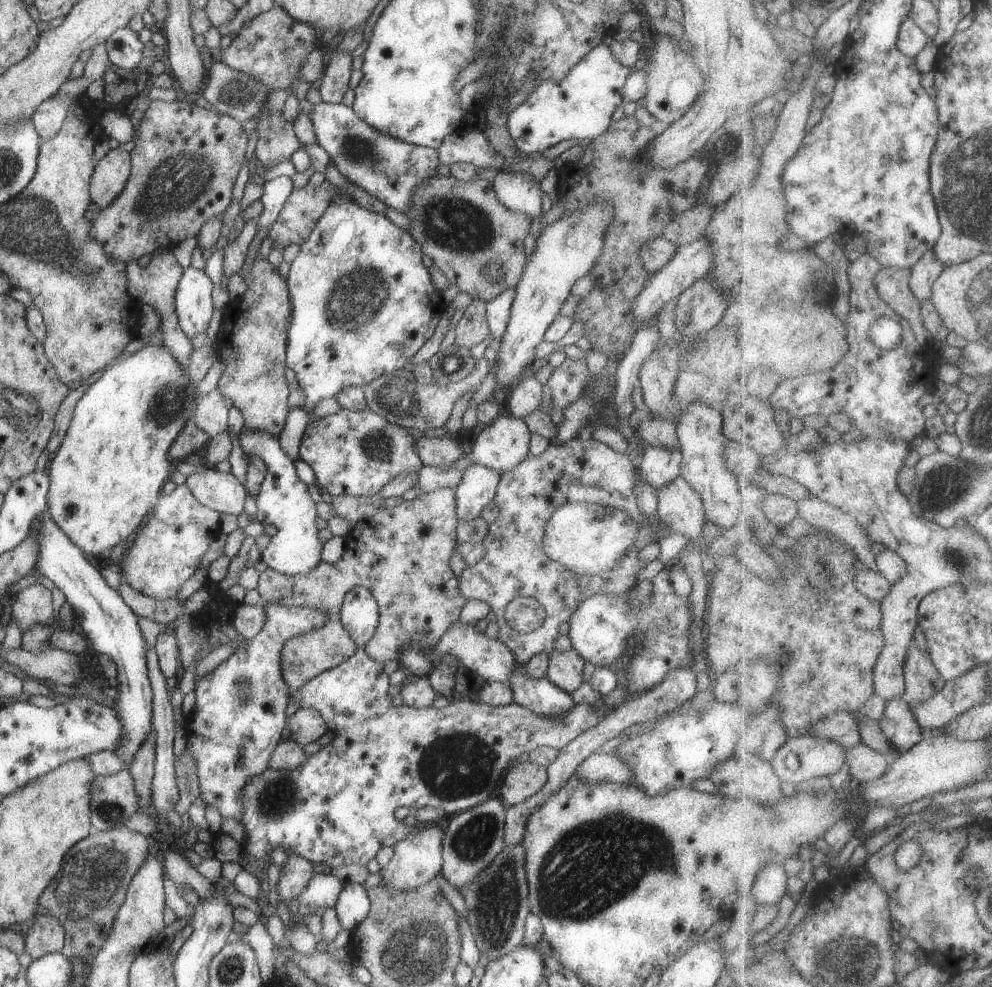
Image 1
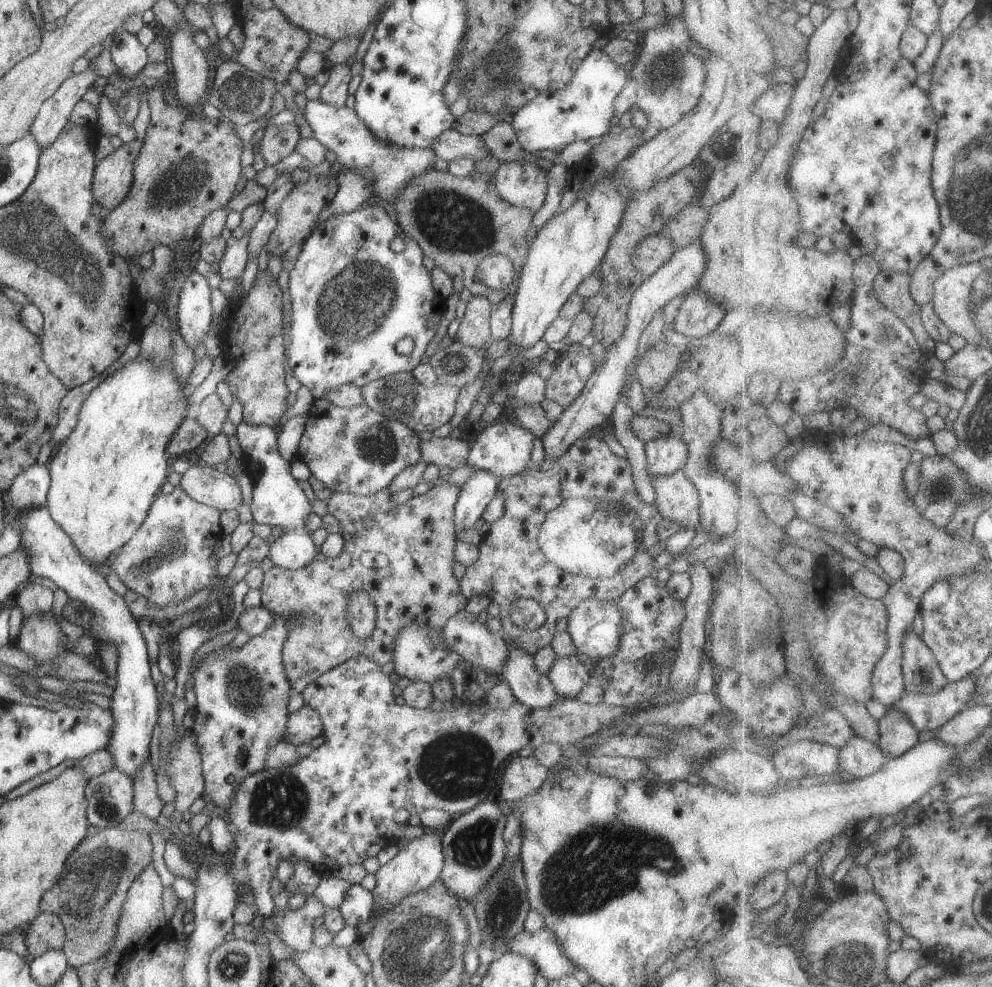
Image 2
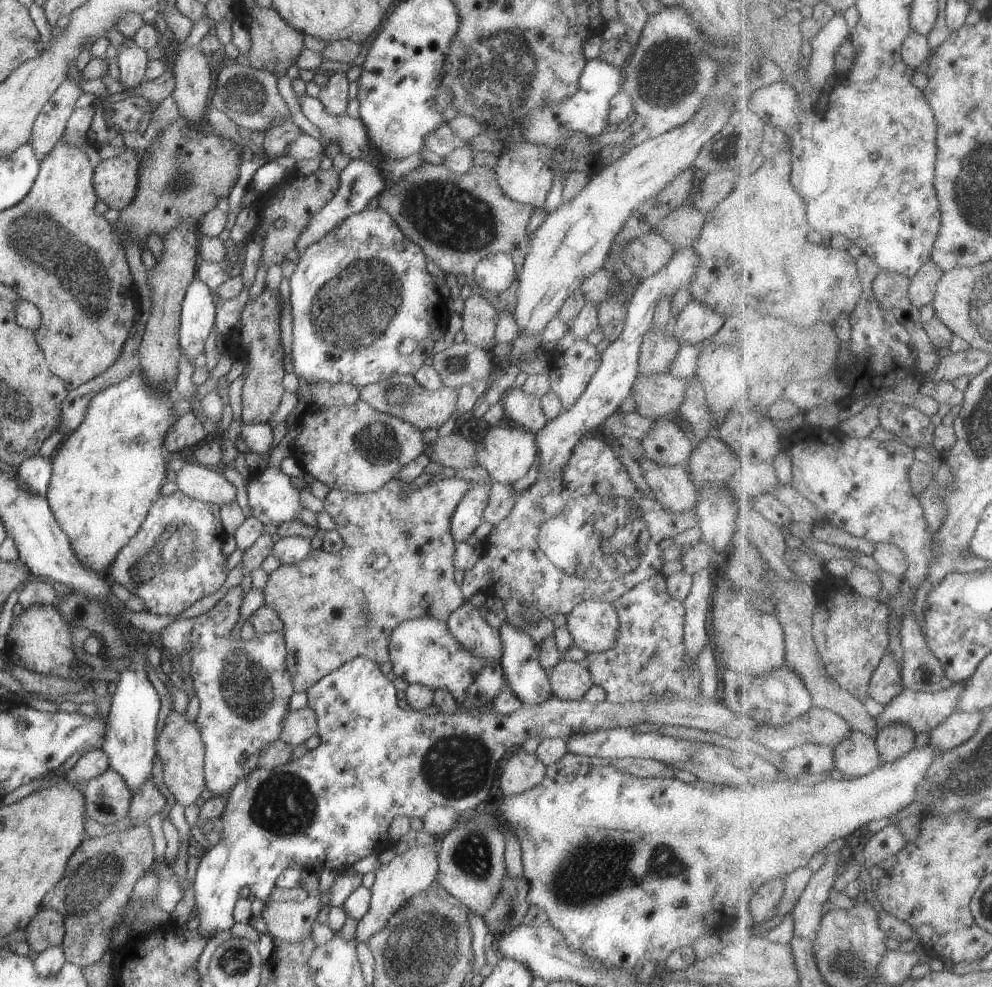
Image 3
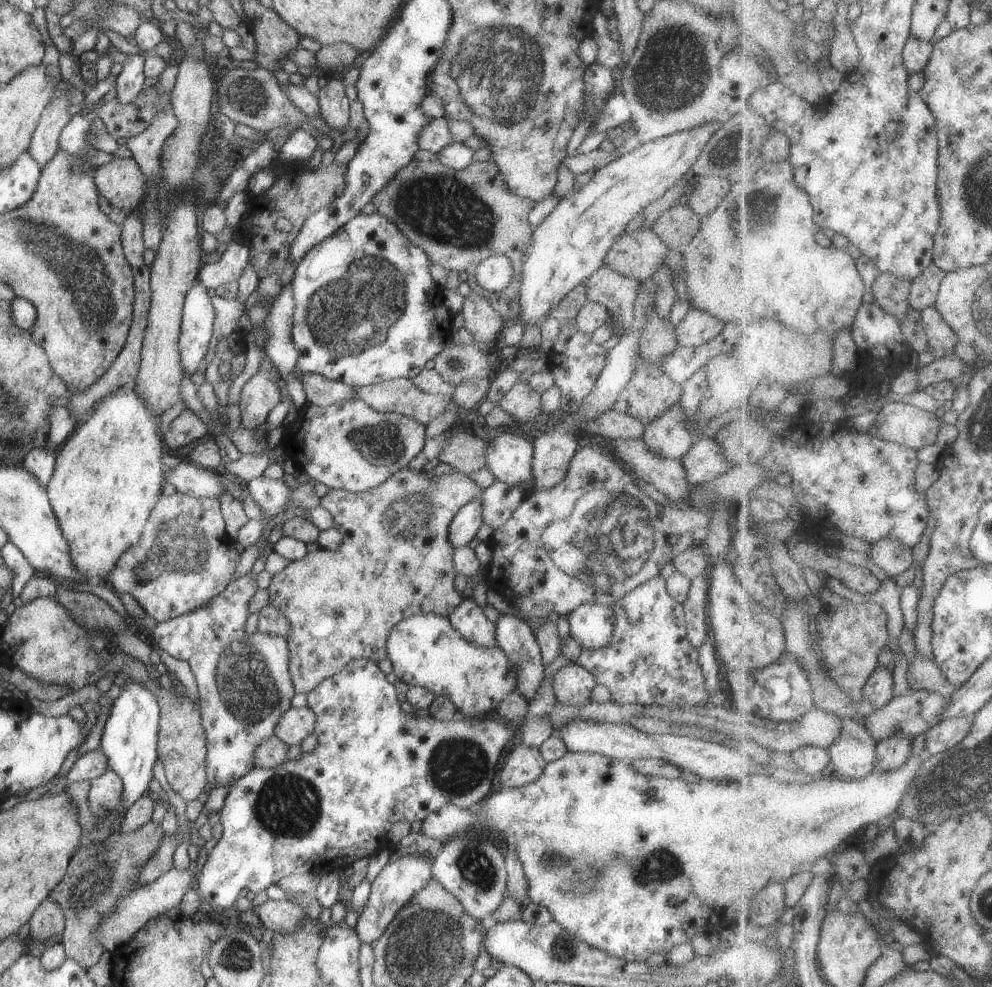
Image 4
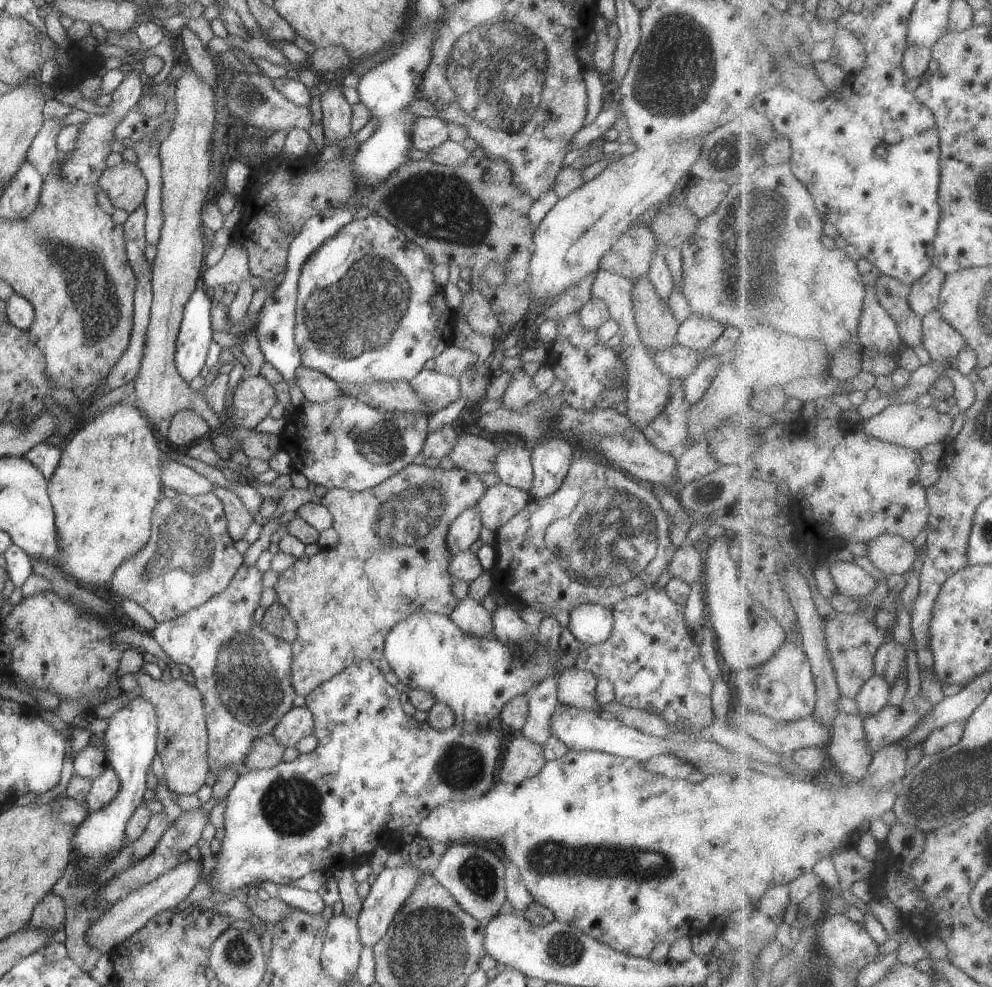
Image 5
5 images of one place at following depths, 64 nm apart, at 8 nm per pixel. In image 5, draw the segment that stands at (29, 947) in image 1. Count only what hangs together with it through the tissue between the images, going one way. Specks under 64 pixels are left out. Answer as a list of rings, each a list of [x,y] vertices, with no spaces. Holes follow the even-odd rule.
[[[50,891],[34,907],[30,924],[36,928],[52,929],[62,934],[65,919],[65,902],[57,894]]]

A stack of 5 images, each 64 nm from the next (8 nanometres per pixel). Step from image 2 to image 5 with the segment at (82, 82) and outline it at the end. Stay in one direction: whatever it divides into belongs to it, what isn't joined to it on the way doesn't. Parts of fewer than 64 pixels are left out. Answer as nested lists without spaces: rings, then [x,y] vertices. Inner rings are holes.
[[[48,119],[43,121],[42,128],[34,137],[26,161],[30,161],[41,175],[48,175],[59,160],[61,151],[57,147],[57,134],[62,119]]]

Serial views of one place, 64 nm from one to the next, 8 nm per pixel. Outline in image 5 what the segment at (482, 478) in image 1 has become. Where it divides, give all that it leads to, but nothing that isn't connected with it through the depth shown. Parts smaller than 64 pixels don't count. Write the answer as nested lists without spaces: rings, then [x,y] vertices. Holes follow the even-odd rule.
[[[477,506],[466,509],[459,514],[449,526],[446,544],[452,557],[459,552],[468,551],[479,539],[483,524]]]

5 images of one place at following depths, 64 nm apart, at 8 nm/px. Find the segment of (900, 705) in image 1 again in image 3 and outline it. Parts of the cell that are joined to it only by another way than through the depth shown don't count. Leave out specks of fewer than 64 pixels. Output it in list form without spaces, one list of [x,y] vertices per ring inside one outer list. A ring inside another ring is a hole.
[[[902,723],[884,728],[878,736],[878,744],[883,764],[896,762],[908,756],[917,746],[918,733]]]

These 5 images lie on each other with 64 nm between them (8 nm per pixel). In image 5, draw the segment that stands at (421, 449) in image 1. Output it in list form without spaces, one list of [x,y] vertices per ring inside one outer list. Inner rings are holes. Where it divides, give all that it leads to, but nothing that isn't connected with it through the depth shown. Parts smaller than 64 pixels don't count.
[[[461,434],[456,446],[449,452],[449,458],[456,467],[471,473],[495,473],[495,458],[501,451],[498,444],[474,434]]]

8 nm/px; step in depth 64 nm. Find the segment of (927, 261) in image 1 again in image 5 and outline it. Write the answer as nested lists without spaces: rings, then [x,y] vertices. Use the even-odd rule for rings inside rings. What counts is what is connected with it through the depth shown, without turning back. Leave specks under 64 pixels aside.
[[[934,265],[918,282],[913,285],[911,305],[923,317],[939,308],[947,272]]]

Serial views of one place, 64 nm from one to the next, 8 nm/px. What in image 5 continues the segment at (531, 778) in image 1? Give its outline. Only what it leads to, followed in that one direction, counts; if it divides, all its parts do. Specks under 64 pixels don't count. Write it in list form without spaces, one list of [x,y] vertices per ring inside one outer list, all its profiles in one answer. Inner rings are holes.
[[[521,734],[506,748],[498,776],[503,783],[517,785],[536,776],[547,761],[543,745]]]

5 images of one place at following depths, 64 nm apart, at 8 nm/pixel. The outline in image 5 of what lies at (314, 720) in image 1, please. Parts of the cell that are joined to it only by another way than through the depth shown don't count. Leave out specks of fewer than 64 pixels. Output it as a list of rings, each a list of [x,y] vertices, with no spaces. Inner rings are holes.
[[[292,707],[275,726],[272,736],[287,747],[294,747],[302,738],[313,734],[314,717],[305,707]]]

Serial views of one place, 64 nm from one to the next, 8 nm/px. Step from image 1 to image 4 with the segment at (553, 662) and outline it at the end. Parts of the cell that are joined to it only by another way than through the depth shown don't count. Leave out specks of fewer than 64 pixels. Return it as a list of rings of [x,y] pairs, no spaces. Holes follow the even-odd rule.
[[[571,662],[555,674],[553,688],[561,703],[584,706],[592,701],[590,694],[597,684],[594,674]]]

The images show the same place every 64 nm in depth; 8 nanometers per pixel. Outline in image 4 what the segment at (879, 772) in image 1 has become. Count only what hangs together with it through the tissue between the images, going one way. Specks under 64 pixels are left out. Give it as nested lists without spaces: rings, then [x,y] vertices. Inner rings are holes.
[[[844,717],[843,731],[839,739],[829,749],[831,752],[832,773],[848,779],[865,779],[875,772],[879,760],[879,742],[875,739],[872,731],[866,723],[860,719]]]

